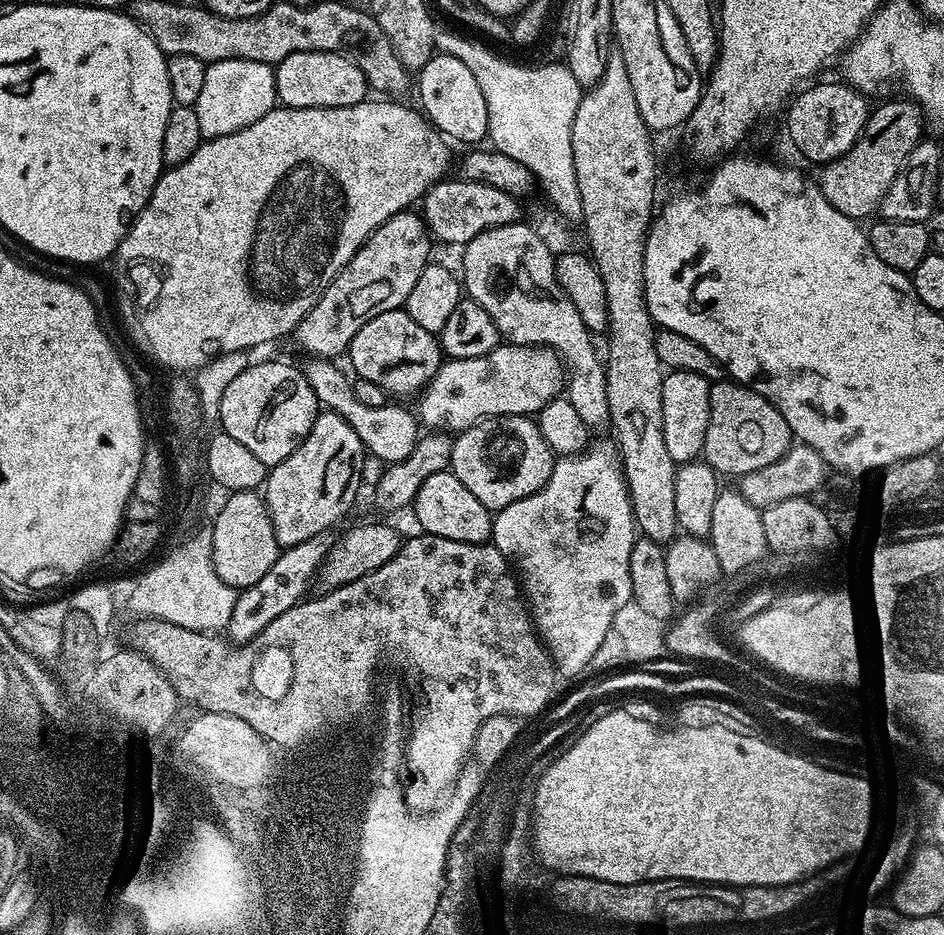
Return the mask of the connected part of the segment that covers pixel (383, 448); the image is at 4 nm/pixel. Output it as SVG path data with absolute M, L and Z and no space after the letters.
M312 358L307 361L308 365L303 365L302 371L304 376L310 382L314 390L316 399L327 411L336 412L358 434L358 438L363 442L367 454L377 455L384 460L385 465L402 463L412 450L418 439L418 420L415 415L412 416L404 408L399 408L399 403L389 402L382 406L366 406L354 394L352 389L353 381L344 377L344 372L339 368L339 363L333 362L328 358Z

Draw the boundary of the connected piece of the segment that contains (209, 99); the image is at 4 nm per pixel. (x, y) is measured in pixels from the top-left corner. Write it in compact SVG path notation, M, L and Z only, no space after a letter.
M223 60L208 65L206 83L198 93L195 110L205 138L234 134L277 107L276 74L271 64L249 60Z

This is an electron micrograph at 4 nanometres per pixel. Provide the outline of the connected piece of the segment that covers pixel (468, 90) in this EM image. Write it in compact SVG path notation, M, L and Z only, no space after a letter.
M434 54L426 62L423 69L418 72L420 78L420 104L423 115L429 124L437 132L443 134L449 141L457 140L464 146L476 146L487 137L488 134L488 107L486 106L486 97L482 95L482 86L478 86L478 78L470 71L470 66L465 66L458 62L458 58L446 56L443 54Z

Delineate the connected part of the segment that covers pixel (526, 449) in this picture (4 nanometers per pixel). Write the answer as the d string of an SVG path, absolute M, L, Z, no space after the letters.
M489 416L480 420L473 428L467 428L452 441L452 460L450 470L486 506L489 510L499 510L510 506L510 502L518 502L546 486L552 473L554 454L550 446L546 446L546 438L542 438L539 423L532 416Z

